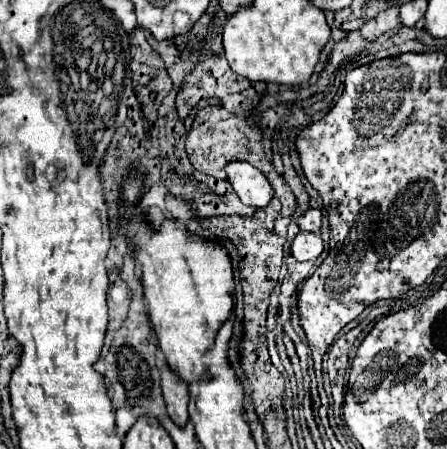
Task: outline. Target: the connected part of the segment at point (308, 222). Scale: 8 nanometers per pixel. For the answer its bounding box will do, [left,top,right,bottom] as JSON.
[297,209,323,233]

